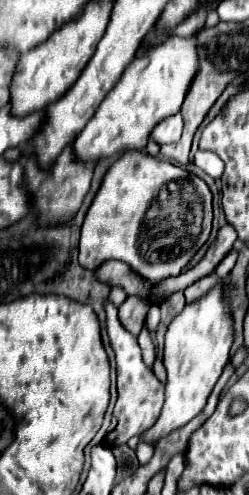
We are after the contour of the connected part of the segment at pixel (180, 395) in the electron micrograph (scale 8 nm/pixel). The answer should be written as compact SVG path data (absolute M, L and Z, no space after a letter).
M216 285L208 295L202 299L188 303L182 313L170 323L166 331L166 345L164 345L164 367L168 371L166 381L166 401L158 421L148 429L128 440L127 445L136 449L139 443L158 443L164 435L184 427L190 419L194 419L206 405L228 357L232 347L232 315L228 303L222 297L222 285Z

